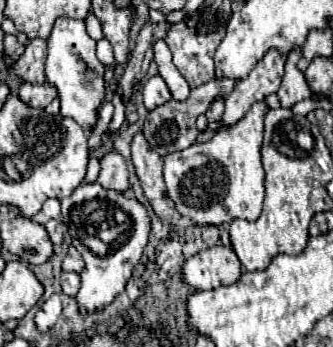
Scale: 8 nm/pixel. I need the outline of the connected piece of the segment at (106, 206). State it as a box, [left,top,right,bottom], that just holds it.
[60,182,150,314]

